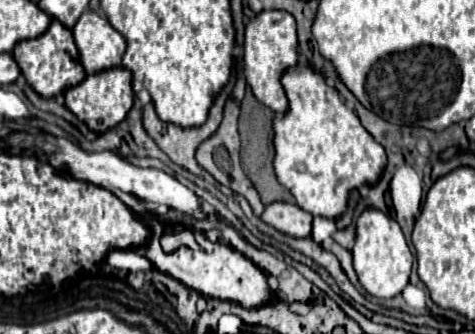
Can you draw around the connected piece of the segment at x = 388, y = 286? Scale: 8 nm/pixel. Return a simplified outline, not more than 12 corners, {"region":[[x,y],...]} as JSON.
{"region":[[369,206],[353,268],[371,296],[407,286],[413,254],[401,226]]}

